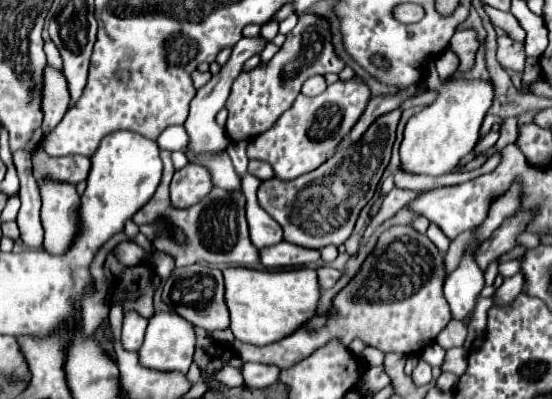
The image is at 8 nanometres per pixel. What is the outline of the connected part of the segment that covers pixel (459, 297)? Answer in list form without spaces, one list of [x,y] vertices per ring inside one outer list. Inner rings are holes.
[[[474,249],[468,251],[458,265],[456,271],[452,271],[444,283],[444,295],[450,305],[452,319],[466,319],[468,313],[474,309],[476,299],[480,291],[484,289],[484,273],[474,263]]]

